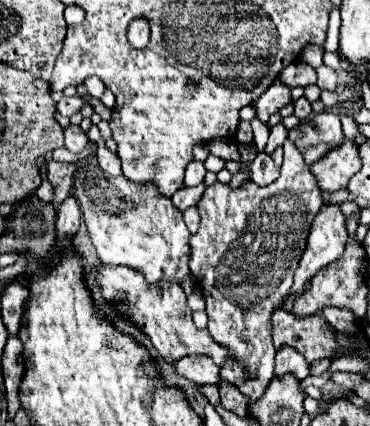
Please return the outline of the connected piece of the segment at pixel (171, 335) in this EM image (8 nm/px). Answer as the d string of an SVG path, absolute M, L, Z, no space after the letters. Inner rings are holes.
M98 264L96 284L102 292L102 300L112 304L122 318L128 318L138 328L142 328L142 332L152 340L154 348L168 364L180 360L184 354L204 354L210 356L216 362L216 366L222 368L226 358L230 358L228 350L214 342L208 330L198 330L194 326L192 310L188 308L186 294L178 282L160 280L158 284L148 284L146 278L134 268Z

